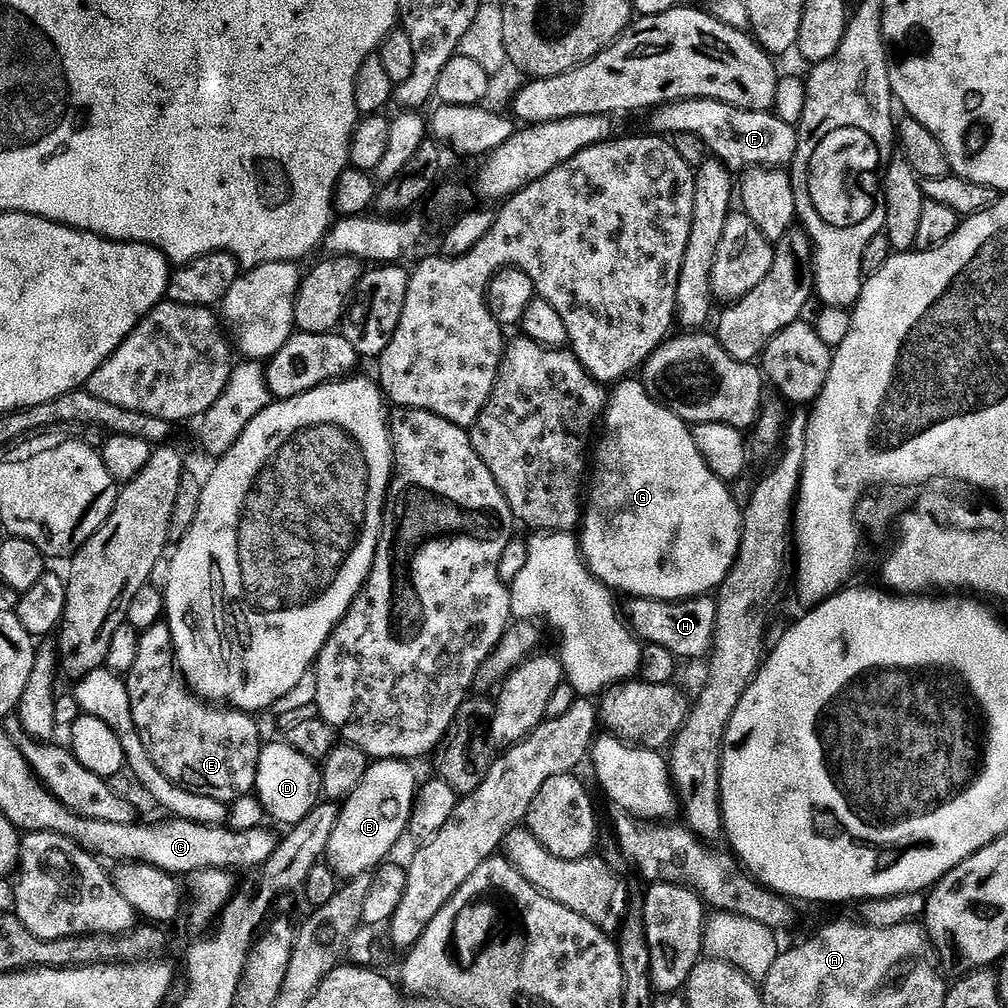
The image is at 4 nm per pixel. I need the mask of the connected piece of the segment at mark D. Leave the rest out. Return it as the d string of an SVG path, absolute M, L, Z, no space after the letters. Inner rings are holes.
M265 743L260 749L260 757L256 760L256 787L254 795L269 817L280 824L296 825L318 803L318 789L320 787L320 772L317 761L298 754L289 744Z

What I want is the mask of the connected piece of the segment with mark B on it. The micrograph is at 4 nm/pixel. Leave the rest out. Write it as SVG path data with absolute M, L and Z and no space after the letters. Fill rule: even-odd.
M376 760L369 763L362 782L351 796L343 801L339 809L337 824L330 834L326 851L326 864L333 873L340 876L358 876L366 868L373 869L388 855L387 852L400 840L400 835L408 832L408 820L412 817L412 803L418 791L418 774L406 760Z

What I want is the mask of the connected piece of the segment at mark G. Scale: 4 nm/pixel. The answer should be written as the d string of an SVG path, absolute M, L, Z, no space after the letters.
M636 378L617 381L606 396L604 432L594 452L598 472L584 490L578 543L586 567L607 588L635 599L658 600L658 594L636 588L678 588L674 584L678 576L674 558L730 552L730 560L736 560L742 508L738 502L730 502L733 508L700 508L696 488L700 488L700 463L704 459L694 446L692 428L647 392L643 381L632 379Z

